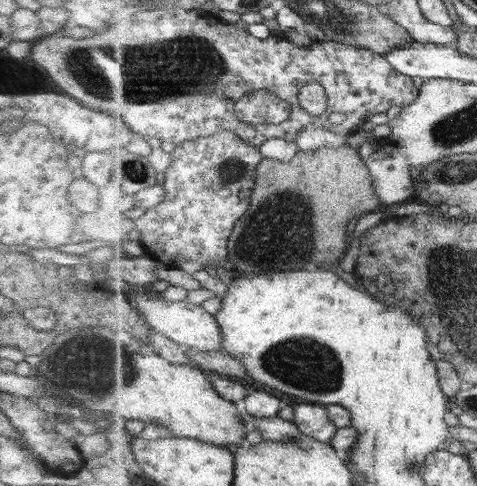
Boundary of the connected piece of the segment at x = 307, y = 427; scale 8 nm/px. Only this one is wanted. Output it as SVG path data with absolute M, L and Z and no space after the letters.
M307 403L292 406L292 420L301 432L324 443L329 443L339 430L322 404Z

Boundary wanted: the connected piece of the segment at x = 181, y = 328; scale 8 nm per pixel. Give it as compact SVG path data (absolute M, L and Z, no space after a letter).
M139 290L137 310L145 314L147 322L157 332L161 332L164 337L185 349L193 349L197 352L223 350L223 330L219 327L216 316L207 312L202 305L193 304L187 299L184 301L170 301L160 295L155 296L153 291Z

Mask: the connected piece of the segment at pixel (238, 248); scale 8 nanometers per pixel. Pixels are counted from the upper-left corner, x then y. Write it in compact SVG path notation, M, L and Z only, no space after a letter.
M349 144L321 150L299 150L291 162L264 158L256 171L251 206L238 220L228 240L229 260L245 276L301 270L301 264L319 262L319 248L331 258L339 258L347 248L343 234L357 216L375 212L383 202L375 188L375 179L364 158Z

